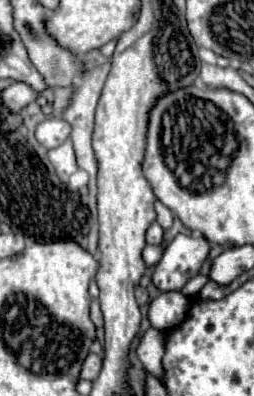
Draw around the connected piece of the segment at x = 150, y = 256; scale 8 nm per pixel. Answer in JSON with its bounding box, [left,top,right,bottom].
[143,246,161,266]

